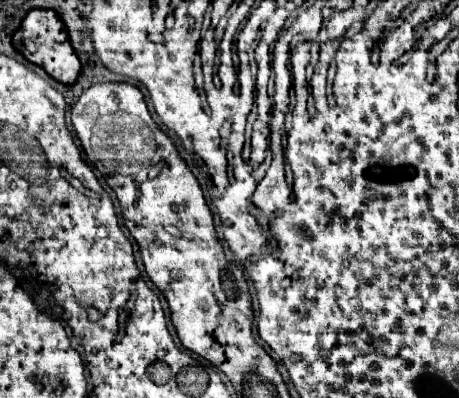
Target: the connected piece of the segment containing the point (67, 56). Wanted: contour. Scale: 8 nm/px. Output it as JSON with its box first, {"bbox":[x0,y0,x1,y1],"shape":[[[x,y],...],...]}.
{"bbox":[12,10,80,84],"shape":[[[30,10],[22,20],[22,26],[14,32],[12,44],[28,62],[42,66],[54,80],[62,84],[72,84],[80,74],[80,60],[68,44],[68,34],[64,32],[62,20],[52,10]]]}

